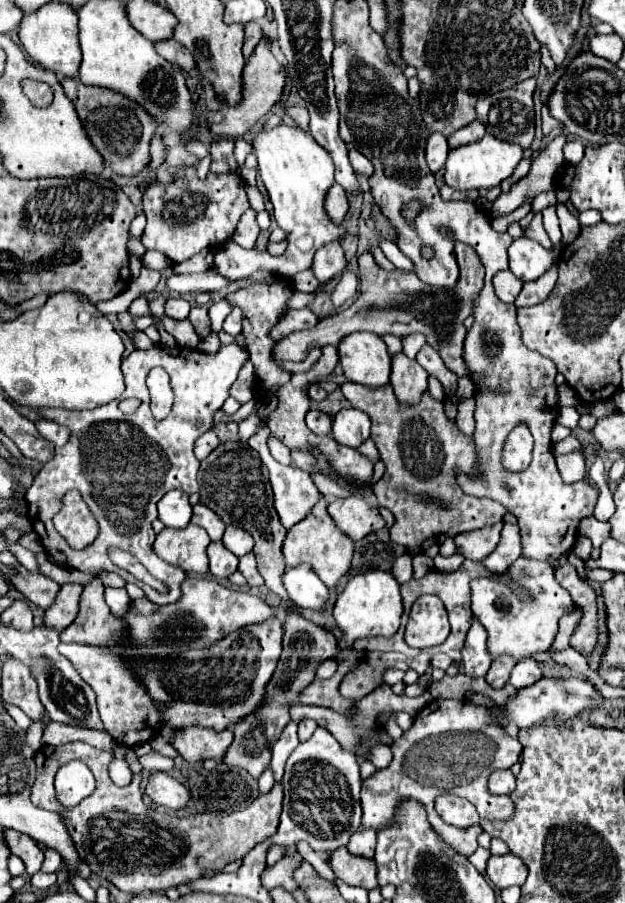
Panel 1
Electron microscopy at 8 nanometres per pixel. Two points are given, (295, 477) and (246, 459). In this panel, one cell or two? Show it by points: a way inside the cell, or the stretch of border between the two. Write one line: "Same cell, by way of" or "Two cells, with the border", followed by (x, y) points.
Two cells, with the border (246, 441), (253, 450), (256, 450), (256, 453), (259, 453), (263, 464), (269, 469), (270, 483), (274, 492), (273, 506), (277, 513)

